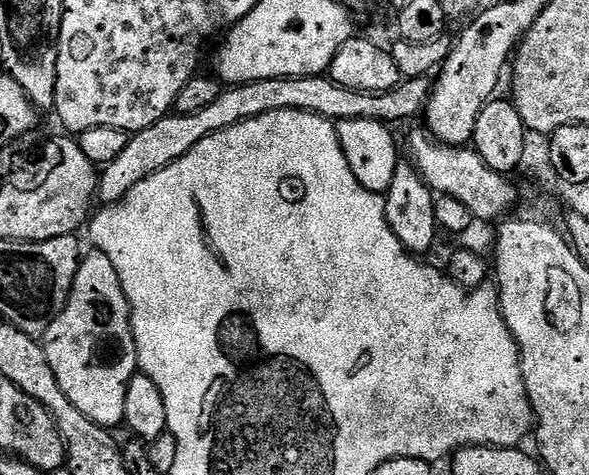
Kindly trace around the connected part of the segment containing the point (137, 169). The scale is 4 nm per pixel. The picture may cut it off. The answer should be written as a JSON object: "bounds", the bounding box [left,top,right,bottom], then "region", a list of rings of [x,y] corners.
{"bounds":[97,76,432,206],"region":[[[308,76],[307,78],[273,78],[272,80],[256,80],[243,86],[232,86],[223,89],[216,101],[208,104],[201,112],[179,114],[171,112],[166,117],[156,120],[152,128],[144,128],[139,134],[127,141],[124,152],[116,156],[101,171],[98,180],[97,201],[102,206],[111,206],[120,202],[140,184],[140,180],[148,180],[156,172],[168,168],[180,156],[192,152],[200,140],[220,132],[224,128],[232,128],[244,120],[252,120],[256,116],[264,116],[268,112],[281,110],[299,110],[328,118],[333,123],[340,120],[376,120],[387,124],[406,122],[423,113],[426,102],[430,98],[432,82],[429,77],[408,78],[399,82],[396,88],[388,92],[356,92],[352,88],[340,88],[328,76]]]}

